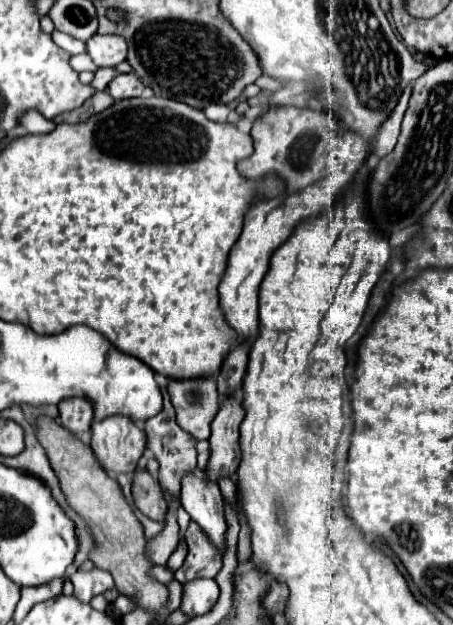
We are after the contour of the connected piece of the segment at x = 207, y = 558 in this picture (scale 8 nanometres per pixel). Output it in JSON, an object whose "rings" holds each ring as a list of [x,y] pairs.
{"rings":[[[190,522],[186,530],[186,544],[188,544],[188,556],[184,560],[184,576],[182,568],[176,572],[176,578],[184,584],[192,578],[214,578],[222,568],[222,558],[212,550],[212,544],[208,538],[204,538],[204,532],[196,522]]]}

